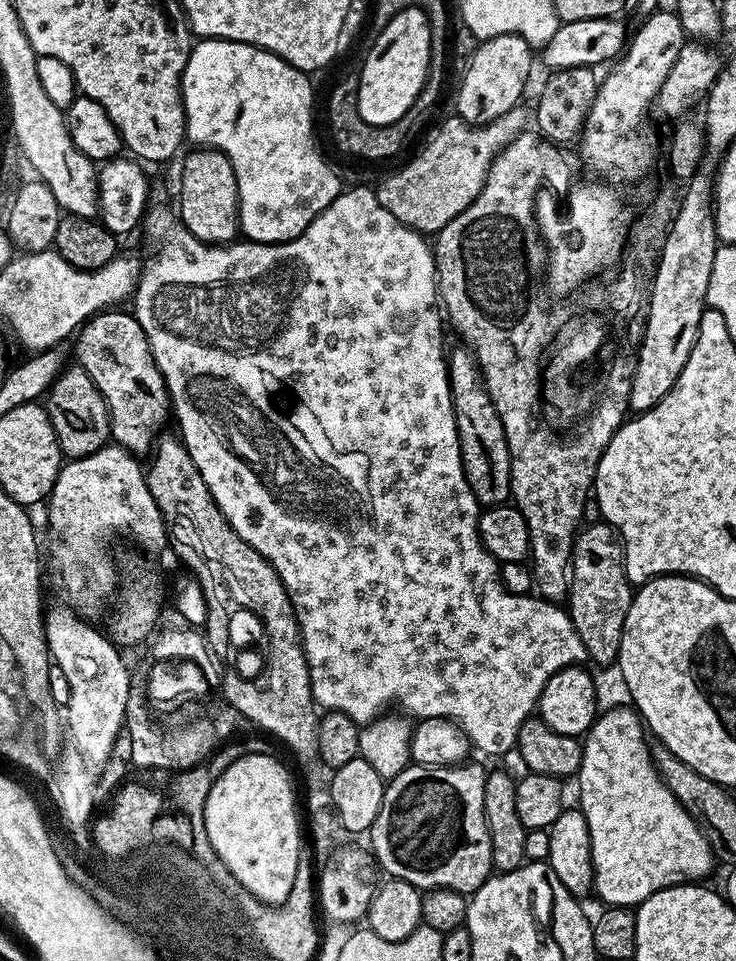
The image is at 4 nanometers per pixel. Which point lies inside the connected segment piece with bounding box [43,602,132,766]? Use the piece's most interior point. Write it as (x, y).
(99, 682)

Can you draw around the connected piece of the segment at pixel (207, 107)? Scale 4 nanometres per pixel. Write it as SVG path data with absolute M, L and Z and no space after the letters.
M200 38L193 43L186 70L180 79L180 97L184 100L184 135L189 141L197 140L197 145L217 148L226 154L226 158L230 158L240 195L240 230L249 241L257 244L281 244L298 238L298 234L302 234L306 226L310 226L310 222L314 222L314 218L322 214L326 206L330 206L330 202L334 202L334 198L342 191L335 170L324 161L323 154L316 149L316 136L312 133L312 84L308 80L311 80L309 73L301 72L293 64L287 64L282 57L266 51L265 48L255 48L252 44L243 44L237 40L211 38Z

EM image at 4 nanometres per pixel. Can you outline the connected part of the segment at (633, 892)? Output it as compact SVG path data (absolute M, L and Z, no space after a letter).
M627 707L608 708L605 712L603 709L597 715L596 720L592 723L592 727L588 729L582 740L584 753L582 754L582 762L580 763L580 771L578 773L578 781L580 780L580 801L578 801L578 807L584 813L588 829L590 830L594 892L595 895L600 895L605 900L603 903L608 906L639 906L646 898L650 898L650 894L654 894L663 888L685 882L703 881L703 876L710 875L712 864L714 865L712 847L708 845L705 829L696 823L696 819L682 806L682 802L678 802L678 798L674 798L674 794L670 794L666 782L662 782L662 778L656 769L656 764L652 761L652 749L649 737L646 735L646 725L641 720L640 714L636 711L635 707Z

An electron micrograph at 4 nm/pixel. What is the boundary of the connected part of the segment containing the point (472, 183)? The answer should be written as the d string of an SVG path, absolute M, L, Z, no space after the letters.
M524 106L506 110L506 114L494 118L488 124L467 124L461 116L449 114L441 122L440 129L429 138L428 145L409 164L402 165L397 172L390 173L380 185L375 185L374 191L378 202L382 202L382 206L386 206L386 210L390 210L394 218L398 218L398 222L410 226L415 232L421 234L440 232L442 226L446 226L446 222L458 218L458 214L462 214L462 210L466 210L470 202L478 198L494 158L510 141L518 138L518 134L525 131L529 124L530 112L529 109L527 112Z

